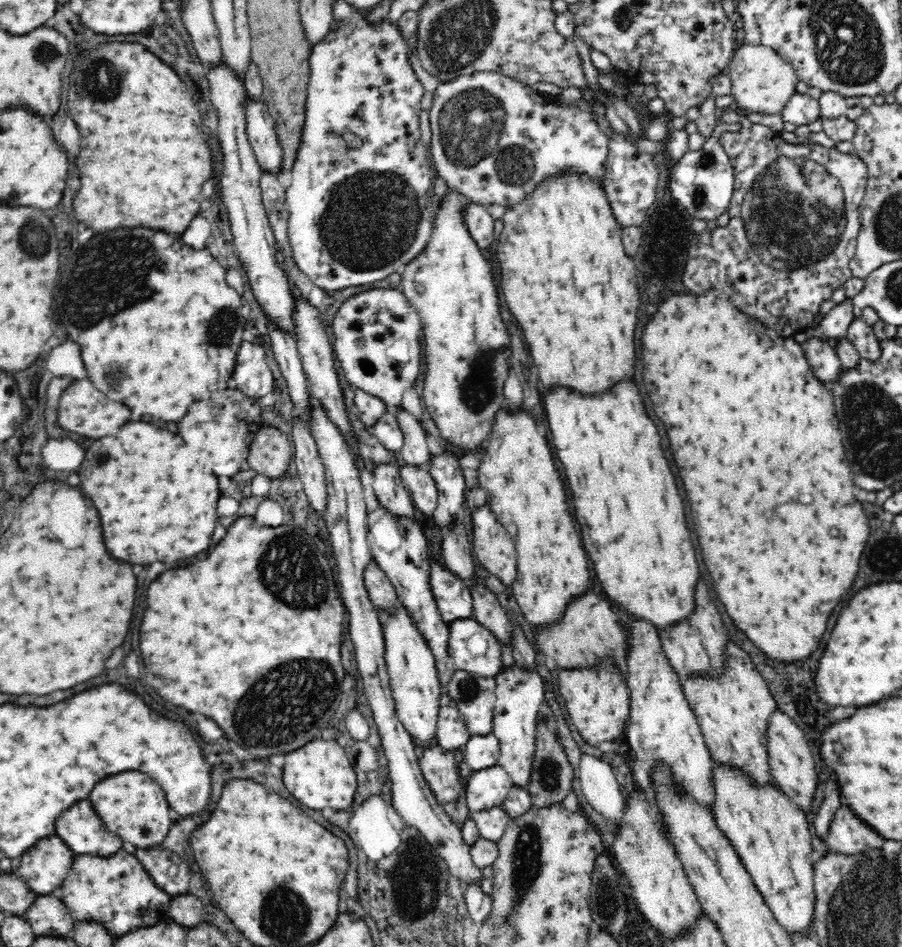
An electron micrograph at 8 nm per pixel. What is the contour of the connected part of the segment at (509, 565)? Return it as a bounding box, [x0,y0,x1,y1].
[472,504,517,586]

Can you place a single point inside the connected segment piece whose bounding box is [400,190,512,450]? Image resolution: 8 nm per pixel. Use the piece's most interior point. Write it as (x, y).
(450, 283)

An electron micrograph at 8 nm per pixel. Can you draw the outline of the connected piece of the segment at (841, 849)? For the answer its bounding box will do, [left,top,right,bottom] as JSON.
[825,804,884,855]

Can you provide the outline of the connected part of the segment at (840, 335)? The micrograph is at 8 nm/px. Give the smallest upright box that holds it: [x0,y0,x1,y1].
[792,298,854,349]

